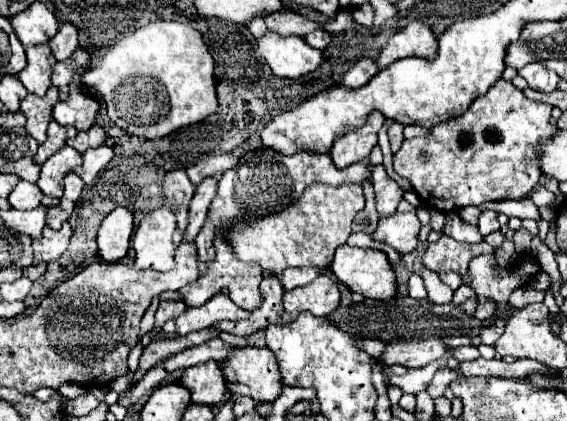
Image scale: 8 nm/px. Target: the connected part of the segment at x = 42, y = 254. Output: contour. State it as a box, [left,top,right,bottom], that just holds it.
[33,222,71,262]

